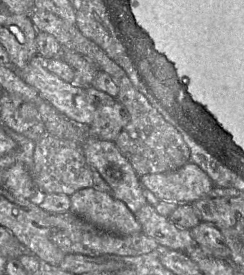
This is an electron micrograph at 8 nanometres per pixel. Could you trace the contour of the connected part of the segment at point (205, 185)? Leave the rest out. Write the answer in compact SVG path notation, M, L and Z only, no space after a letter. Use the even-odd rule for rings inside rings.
M191 162L172 172L142 175L139 180L159 200L178 204L192 204L214 187L208 175Z

